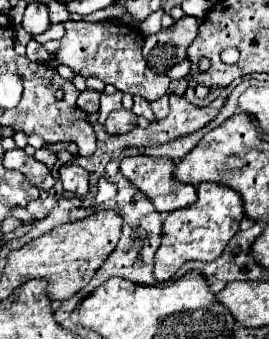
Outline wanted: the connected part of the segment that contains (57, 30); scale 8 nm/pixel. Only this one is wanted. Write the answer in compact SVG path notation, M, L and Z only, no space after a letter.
M63 23L52 24L41 36L32 36L33 39L41 44L45 44L49 40L60 40L65 34Z

